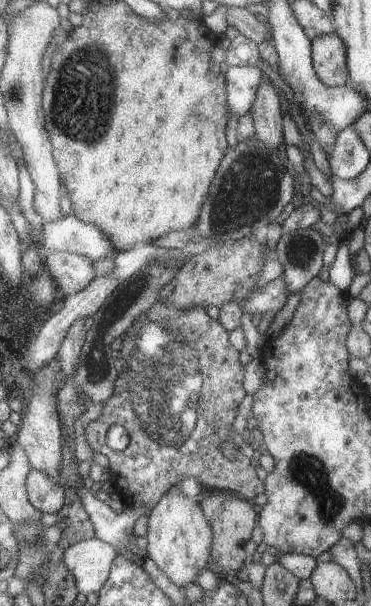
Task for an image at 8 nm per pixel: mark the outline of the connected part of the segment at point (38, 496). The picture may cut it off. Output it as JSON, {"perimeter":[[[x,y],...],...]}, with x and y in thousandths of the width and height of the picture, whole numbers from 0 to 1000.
{"perimeter":[[[84,774],[67,789],[67,810],[75,828],[111,848],[154,847],[173,832],[173,807],[151,792],[135,792],[116,779]]]}

